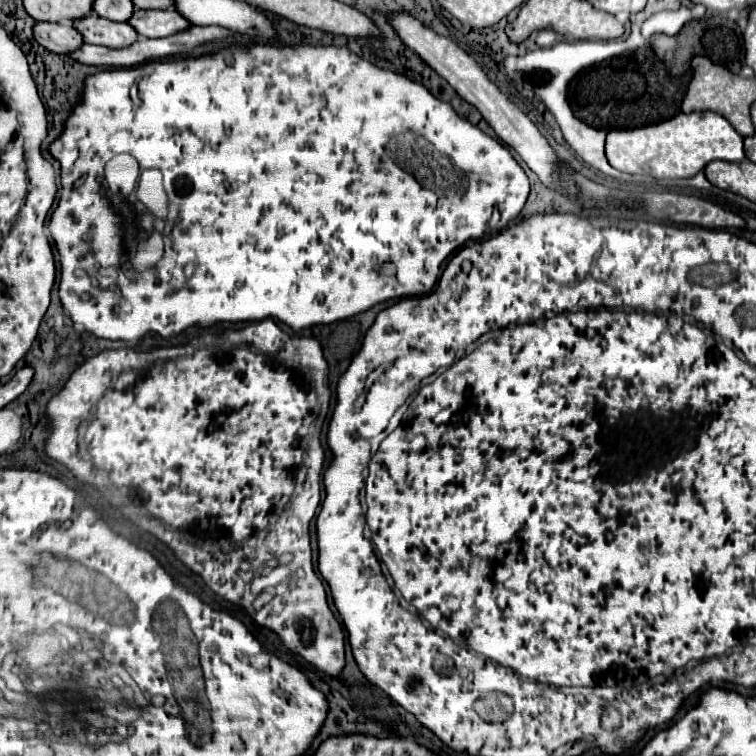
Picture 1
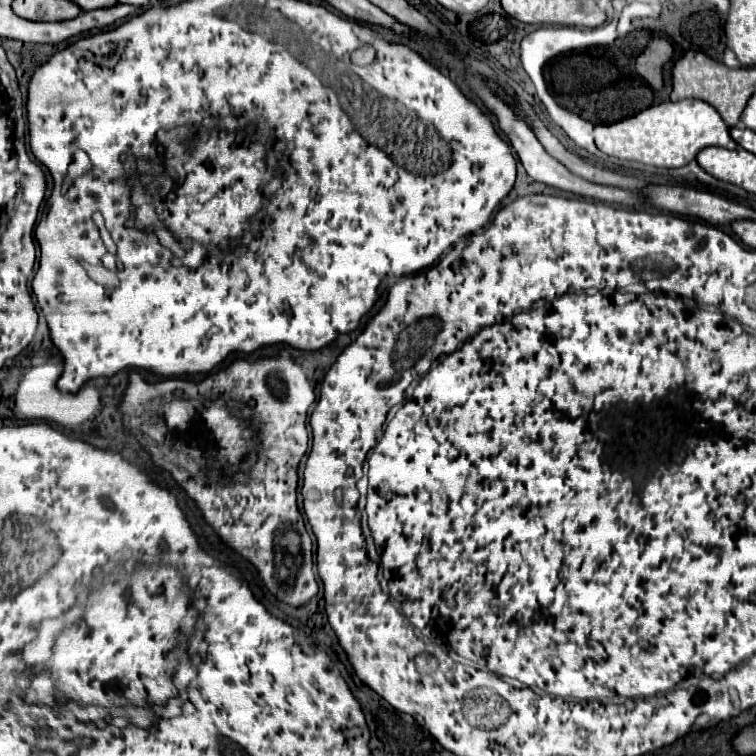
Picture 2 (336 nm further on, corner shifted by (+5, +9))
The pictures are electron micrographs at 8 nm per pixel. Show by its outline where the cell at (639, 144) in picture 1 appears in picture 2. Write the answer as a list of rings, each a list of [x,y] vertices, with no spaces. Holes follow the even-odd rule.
[[[688,98],[680,102],[660,102],[650,108],[624,118],[614,124],[598,124],[594,128],[596,146],[600,152],[620,158],[642,162],[658,168],[678,168],[690,164],[696,154],[706,146],[720,146],[734,150],[738,144],[730,138],[728,126],[720,114],[704,100]]]

